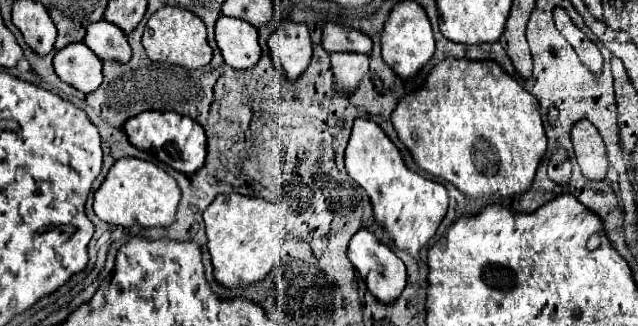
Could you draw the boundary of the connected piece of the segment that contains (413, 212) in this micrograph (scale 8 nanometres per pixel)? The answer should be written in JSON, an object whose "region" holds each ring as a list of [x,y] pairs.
{"region":[[[356,120],[352,134],[346,146],[346,172],[360,184],[374,208],[374,218],[394,240],[396,248],[408,252],[412,258],[418,258],[420,250],[436,234],[440,222],[446,216],[448,192],[440,182],[432,182],[416,172],[410,172],[398,148],[384,136],[382,128],[370,120]]]}

